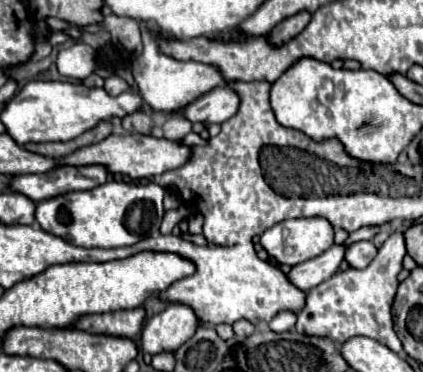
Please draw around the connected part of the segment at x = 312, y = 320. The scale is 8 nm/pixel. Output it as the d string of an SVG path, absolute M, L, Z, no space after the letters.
M395 232L379 248L379 254L365 270L347 268L345 272L341 270L323 284L311 288L307 292L305 308L297 314L297 332L311 336L329 336L337 344L347 342L347 338L367 336L385 344L395 352L401 352L403 346L393 330L391 306L395 300L395 290L399 286L397 276L403 270L405 256L407 256L407 248L403 242L403 232Z

